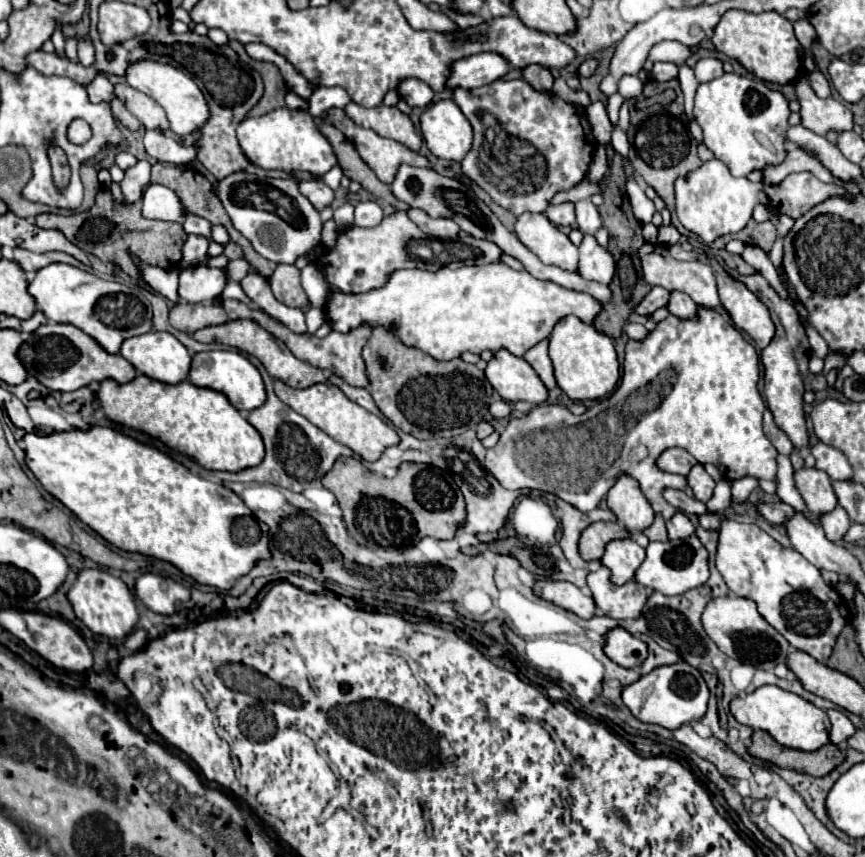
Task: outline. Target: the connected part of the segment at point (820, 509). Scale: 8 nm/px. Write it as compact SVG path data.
M801 468L795 470L795 486L803 496L807 508L819 518L837 506L835 492L831 488L831 480L823 470L817 468Z

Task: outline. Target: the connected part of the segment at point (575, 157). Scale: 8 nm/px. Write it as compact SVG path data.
M523 78L497 80L493 84L465 90L455 88L453 100L467 116L473 126L473 148L461 162L465 176L477 182L497 204L513 212L515 216L527 212L547 210L551 198L561 190L571 190L581 182L589 170L595 136L591 134L591 124L587 122L585 110L565 102L553 92L539 92L531 88Z

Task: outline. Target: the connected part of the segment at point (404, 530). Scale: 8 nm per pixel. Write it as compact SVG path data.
M339 458L323 478L343 510L343 520L349 534L369 548L405 548L417 544L425 536L449 540L467 520L465 498L459 488L453 488L437 468L429 464L403 462L395 478L383 478L369 472L357 458Z

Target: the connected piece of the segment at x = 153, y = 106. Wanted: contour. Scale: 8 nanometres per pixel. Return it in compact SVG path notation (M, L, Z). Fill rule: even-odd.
M117 84L115 94L117 94L117 98L123 100L127 110L141 120L141 124L147 130L167 130L169 128L165 110L147 94L131 88L129 84Z

